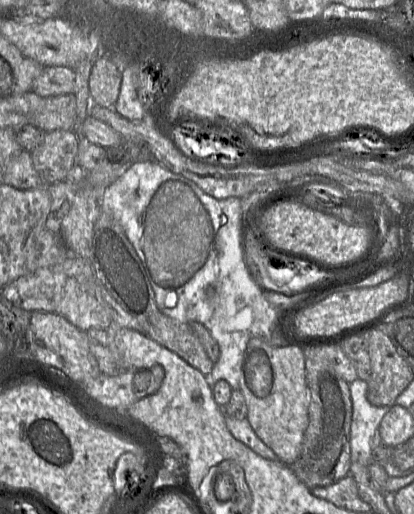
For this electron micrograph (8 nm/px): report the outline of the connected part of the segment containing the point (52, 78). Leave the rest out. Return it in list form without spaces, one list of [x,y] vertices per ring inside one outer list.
[[[46,66],[34,81],[31,91],[42,98],[70,94],[73,92],[74,81],[74,69]]]

